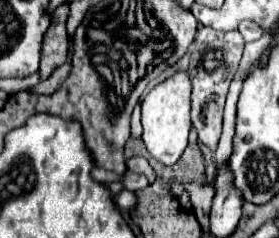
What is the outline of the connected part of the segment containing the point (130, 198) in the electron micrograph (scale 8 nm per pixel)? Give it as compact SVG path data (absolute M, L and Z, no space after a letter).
M121 191L119 195L115 195L115 203L117 203L117 207L123 211L133 211L135 207L137 207L137 197L135 197L135 193L133 191Z

